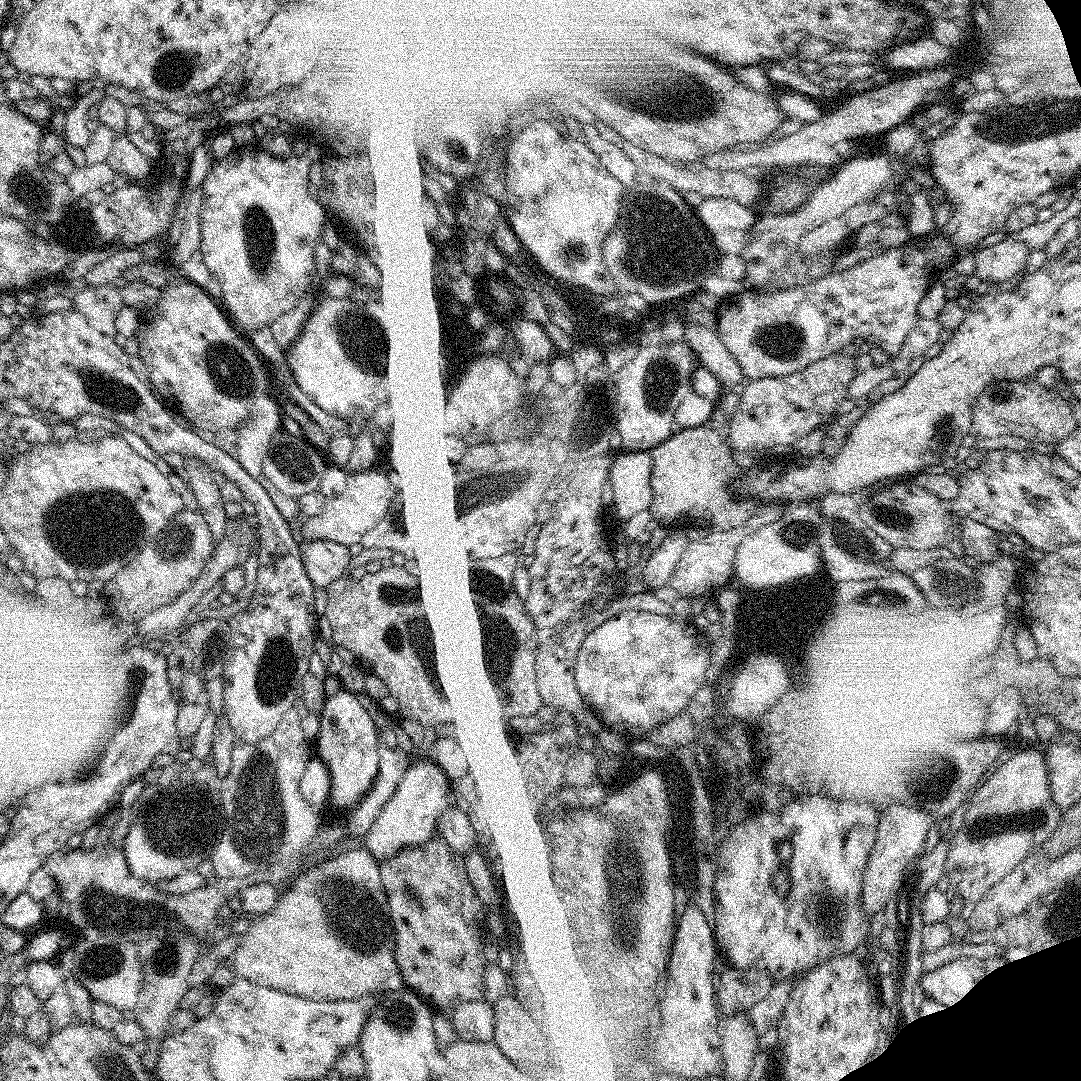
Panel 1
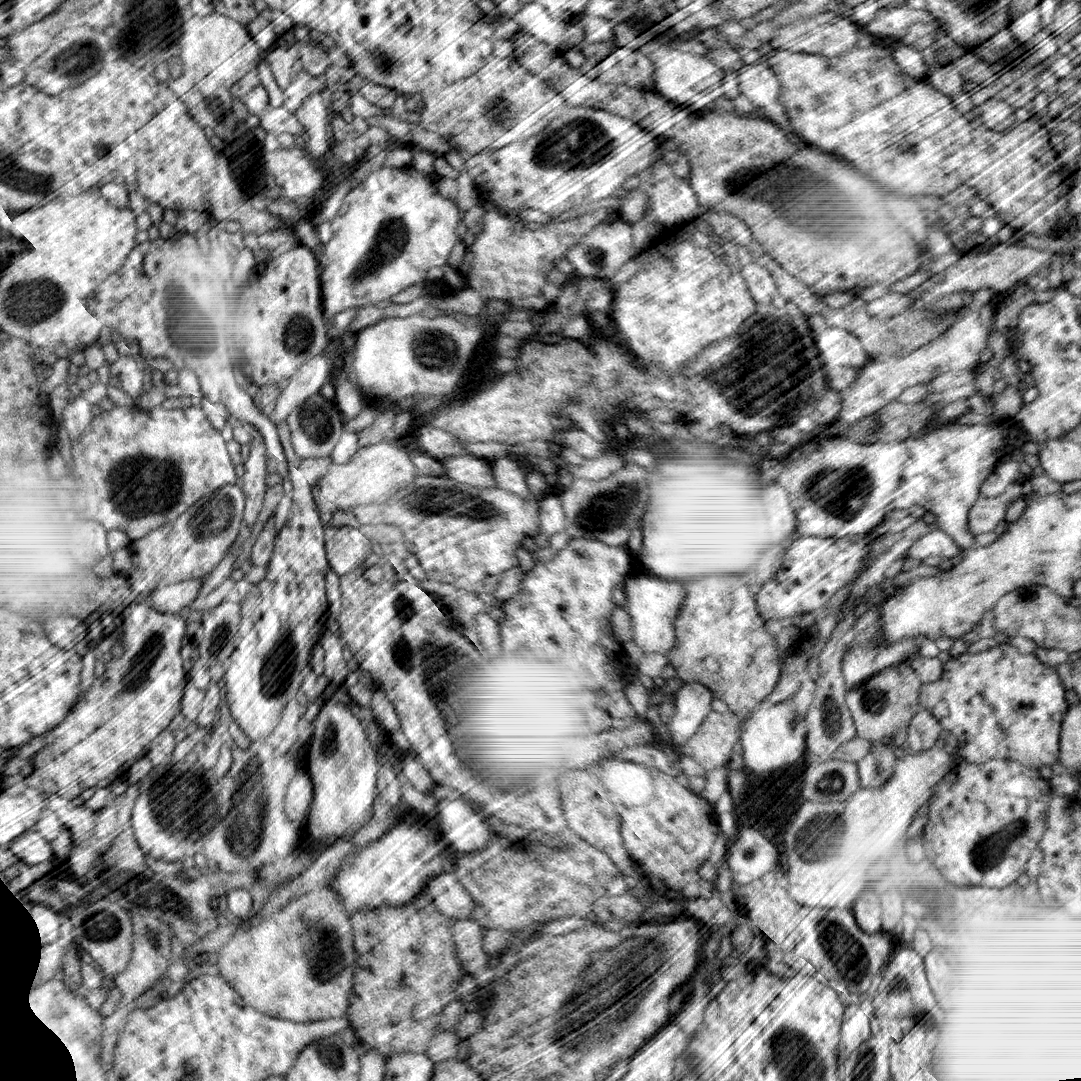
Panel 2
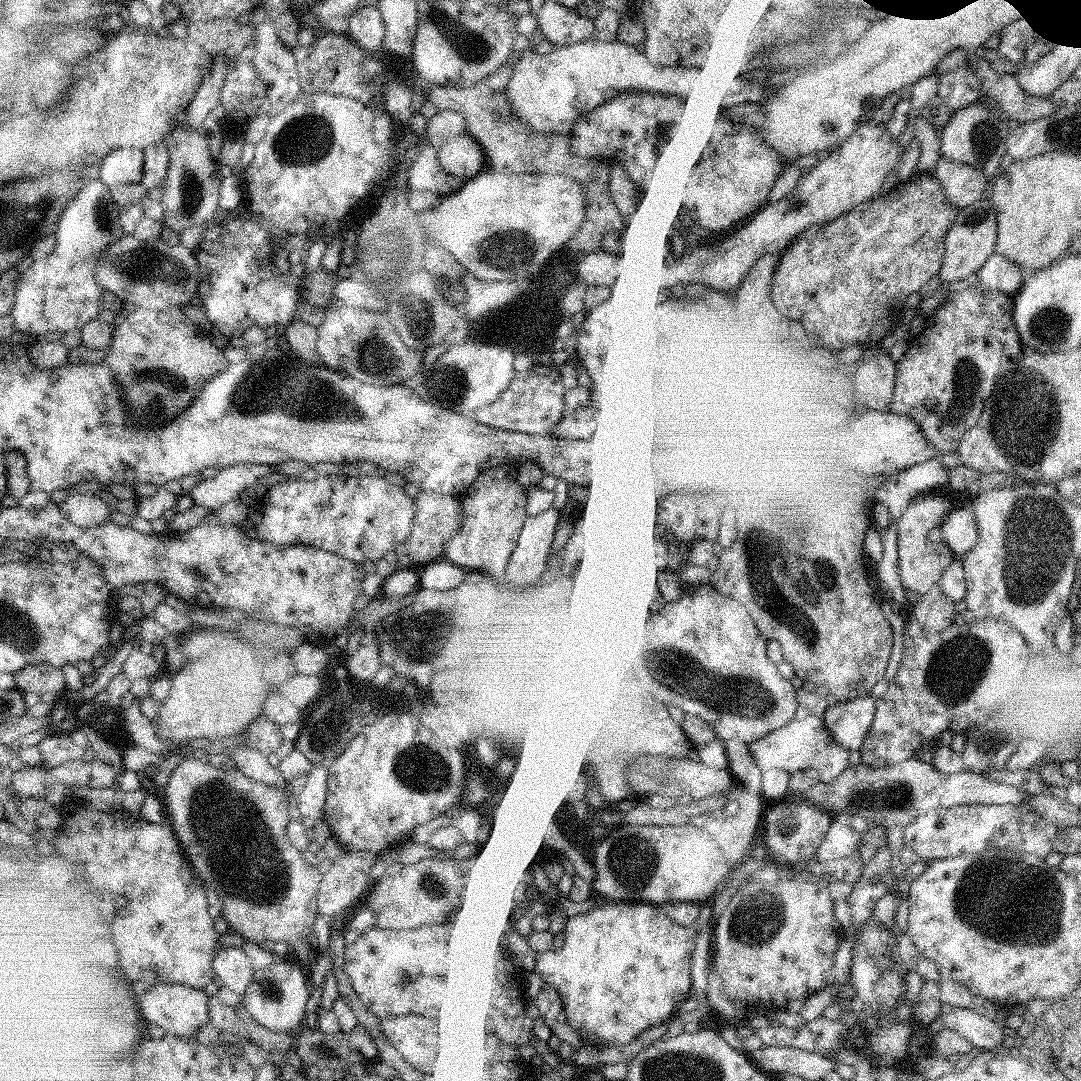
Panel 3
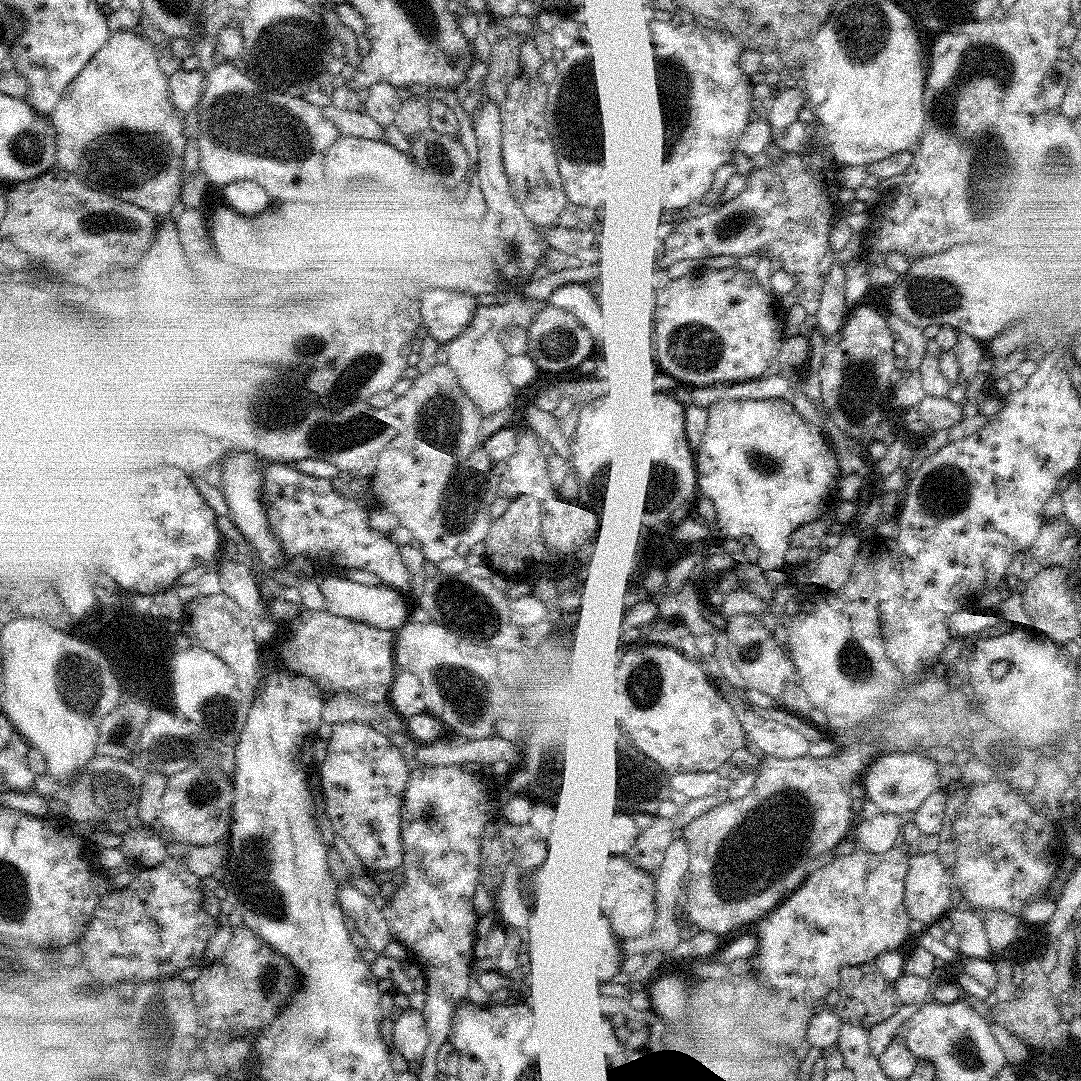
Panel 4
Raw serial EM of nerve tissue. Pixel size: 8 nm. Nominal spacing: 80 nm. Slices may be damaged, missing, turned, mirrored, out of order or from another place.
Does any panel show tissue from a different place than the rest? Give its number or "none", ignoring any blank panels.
none

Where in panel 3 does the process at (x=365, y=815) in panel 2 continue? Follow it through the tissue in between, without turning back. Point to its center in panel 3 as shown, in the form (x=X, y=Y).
(x=919, y=560)

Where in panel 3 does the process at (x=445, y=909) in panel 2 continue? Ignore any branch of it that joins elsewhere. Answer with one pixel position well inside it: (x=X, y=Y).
(x=874, y=380)

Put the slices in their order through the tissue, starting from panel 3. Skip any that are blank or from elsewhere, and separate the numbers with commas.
3, 4, 1, 2

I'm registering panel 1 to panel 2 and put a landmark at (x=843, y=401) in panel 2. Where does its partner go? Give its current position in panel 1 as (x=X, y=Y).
(x=744, y=261)

